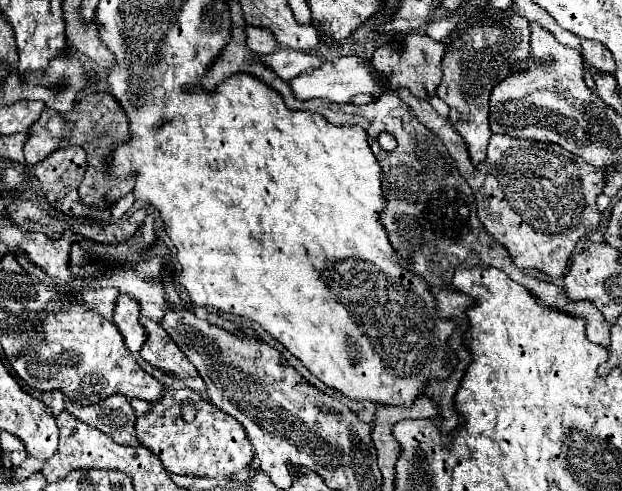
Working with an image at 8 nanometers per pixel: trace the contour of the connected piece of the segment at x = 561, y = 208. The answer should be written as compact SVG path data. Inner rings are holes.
M397 88L397 92L411 108L413 116L417 116L417 120L435 132L447 146L457 170L475 192L481 224L501 246L509 250L513 264L523 270L541 270L553 279L562 277L579 238L599 226L601 212L595 198L605 186L605 174L597 172L585 160L557 144L515 140L501 134L491 136L487 160L475 168L469 160L463 138L433 110L427 100L415 98L407 88Z

